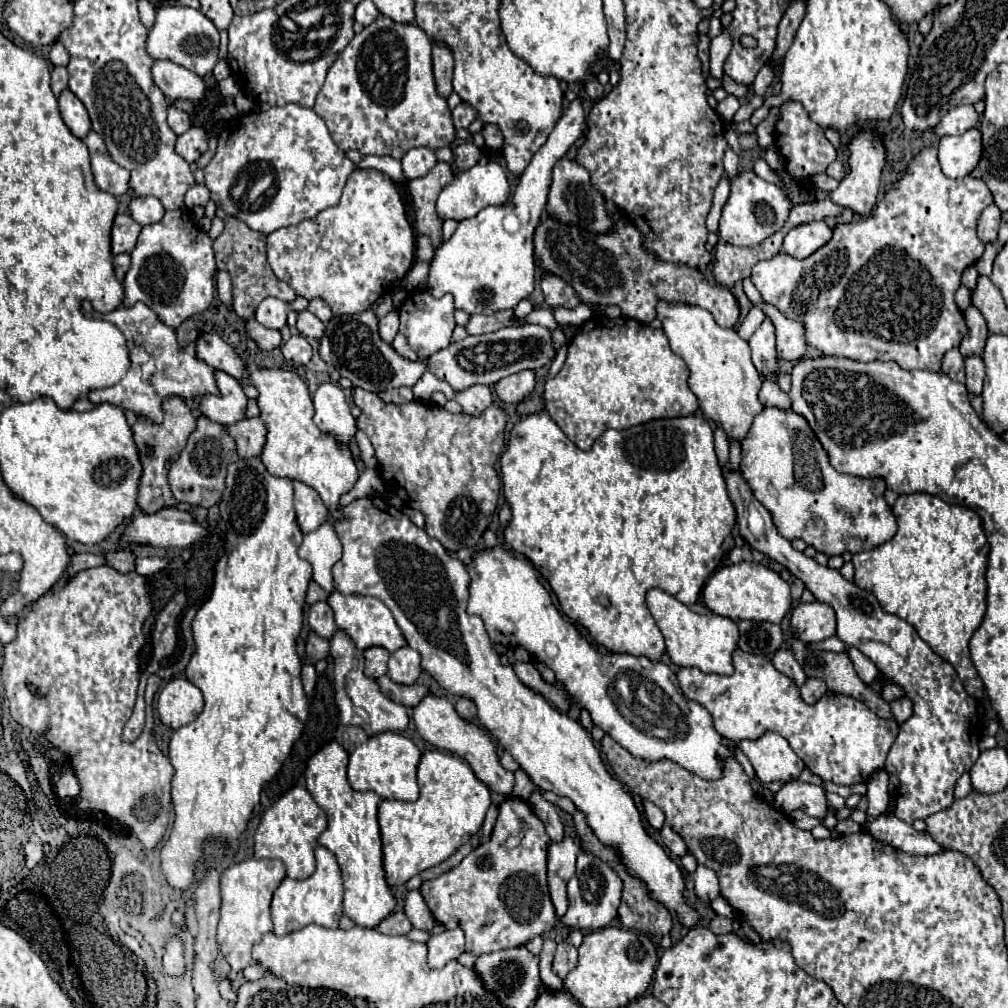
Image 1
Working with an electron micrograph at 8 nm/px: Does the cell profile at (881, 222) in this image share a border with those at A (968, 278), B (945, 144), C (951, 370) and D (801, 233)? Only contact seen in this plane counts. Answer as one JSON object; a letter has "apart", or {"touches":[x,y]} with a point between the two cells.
{"A":{"touches":[963,271]},"B":{"touches":[943,171]},"C":{"touches":[943,355]},"D":{"touches":[812,252]}}

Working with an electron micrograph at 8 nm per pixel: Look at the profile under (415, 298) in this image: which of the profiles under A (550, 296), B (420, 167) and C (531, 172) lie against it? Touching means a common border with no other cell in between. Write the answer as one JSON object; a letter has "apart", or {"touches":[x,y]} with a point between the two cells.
{"A":"apart","B":"apart","C":{"touches":[442,296]}}

